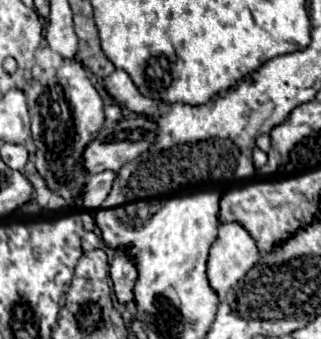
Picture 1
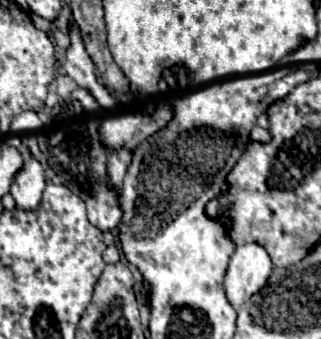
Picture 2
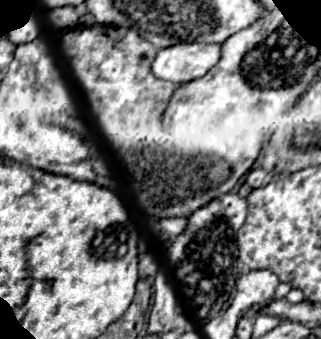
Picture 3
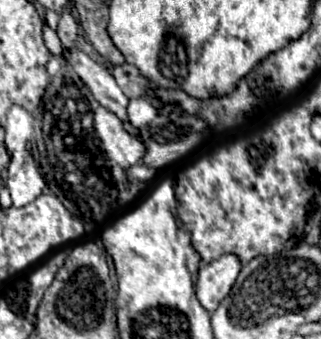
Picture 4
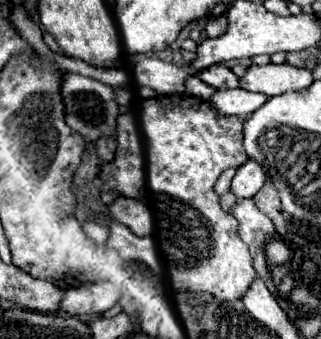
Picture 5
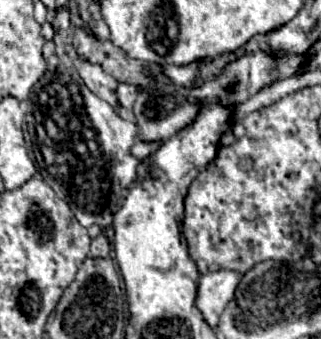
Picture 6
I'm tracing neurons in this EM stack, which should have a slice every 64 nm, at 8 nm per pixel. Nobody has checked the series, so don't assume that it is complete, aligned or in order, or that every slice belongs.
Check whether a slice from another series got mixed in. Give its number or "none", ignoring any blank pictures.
5

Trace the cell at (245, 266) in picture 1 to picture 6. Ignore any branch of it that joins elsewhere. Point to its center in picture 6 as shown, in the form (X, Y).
(215, 291)

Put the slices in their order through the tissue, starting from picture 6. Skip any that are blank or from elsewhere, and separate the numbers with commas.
6, 4, 3, 2, 1

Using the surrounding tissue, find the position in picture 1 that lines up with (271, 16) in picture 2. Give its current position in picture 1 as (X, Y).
(264, 18)

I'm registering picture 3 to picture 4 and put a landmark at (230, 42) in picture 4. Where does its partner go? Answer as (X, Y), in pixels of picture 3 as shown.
(53, 209)

